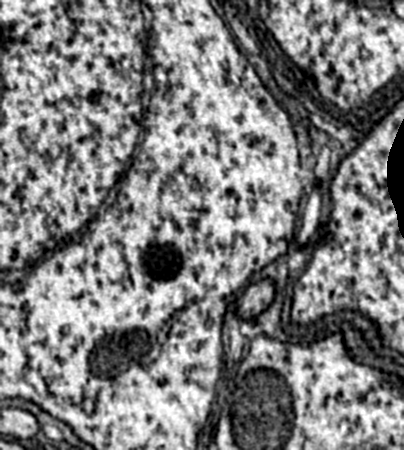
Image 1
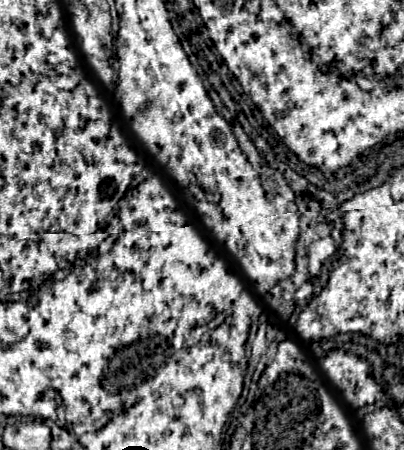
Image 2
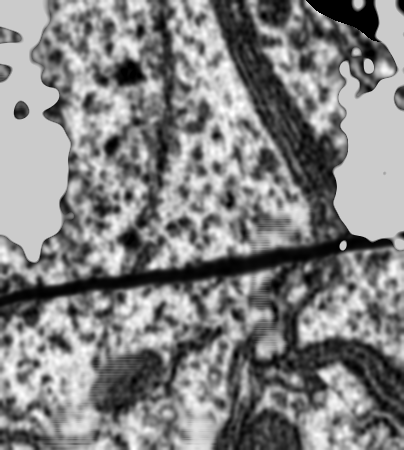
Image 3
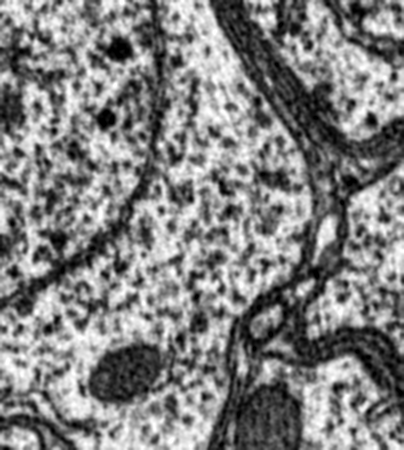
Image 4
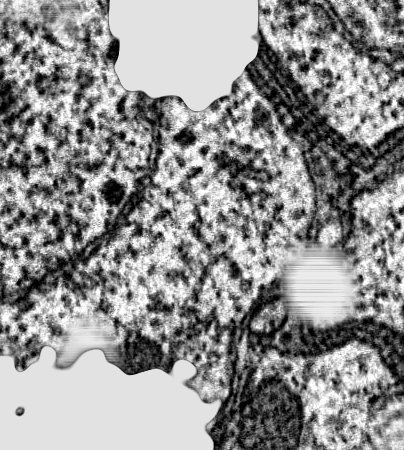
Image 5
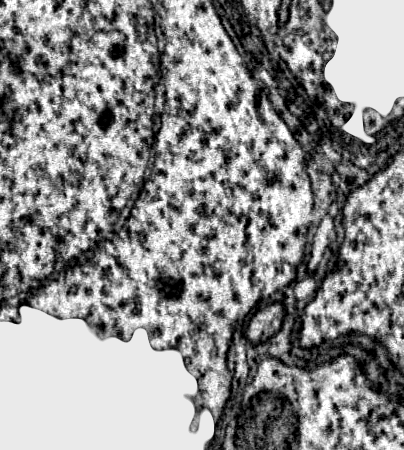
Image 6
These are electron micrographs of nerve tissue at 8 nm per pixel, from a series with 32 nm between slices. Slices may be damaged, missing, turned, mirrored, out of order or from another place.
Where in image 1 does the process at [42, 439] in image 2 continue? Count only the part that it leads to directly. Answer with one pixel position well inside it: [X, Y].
[16, 422]

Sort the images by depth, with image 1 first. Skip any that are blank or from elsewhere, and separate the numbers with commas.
1, 6, 4, 3, 5, 2

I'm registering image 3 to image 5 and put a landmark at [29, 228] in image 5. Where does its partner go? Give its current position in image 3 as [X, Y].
[45, 270]

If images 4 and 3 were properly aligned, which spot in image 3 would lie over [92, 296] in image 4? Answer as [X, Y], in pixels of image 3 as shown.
[98, 307]

